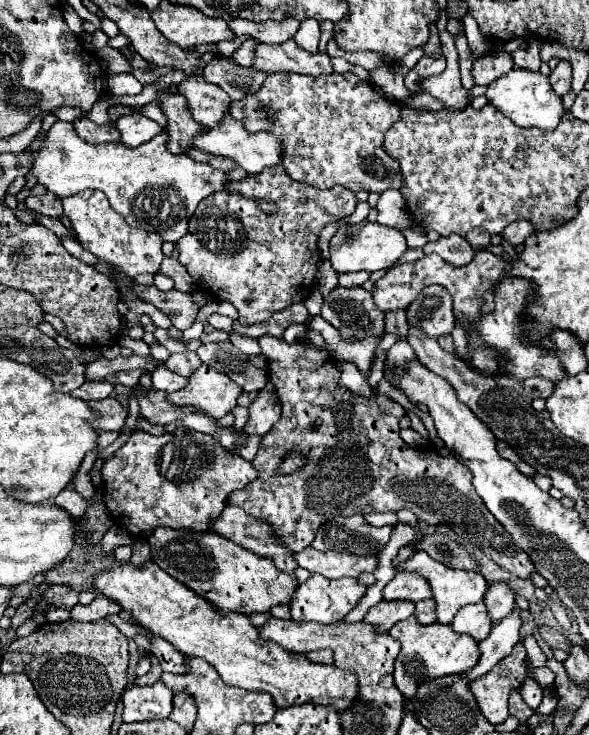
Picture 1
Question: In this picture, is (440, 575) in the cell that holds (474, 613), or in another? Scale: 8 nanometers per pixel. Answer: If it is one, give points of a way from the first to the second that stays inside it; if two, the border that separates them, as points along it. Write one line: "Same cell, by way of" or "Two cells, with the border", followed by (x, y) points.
Two cells, with the border (451, 625), (453, 619), (456, 617), (456, 614), (460, 611), (460, 608), (463, 608), (468, 604), (477, 604), (478, 602), (484, 601)

